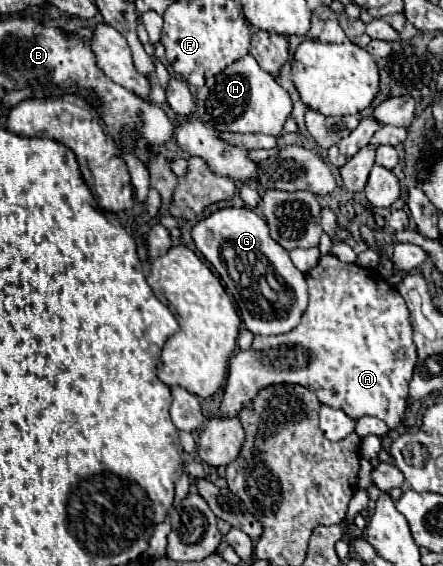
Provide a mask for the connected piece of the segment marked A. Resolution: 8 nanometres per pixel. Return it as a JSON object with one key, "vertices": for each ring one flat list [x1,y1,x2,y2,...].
{"vertices":[[330,253,322,255,316,267,306,273,306,281,310,303,300,325,284,335,256,335,250,349,238,351,230,357,228,381,218,417,232,417,232,413,238,415,240,409,252,403,252,397,256,397,256,393,268,385,296,383,314,391,324,405,342,409,352,419,372,415,382,419,390,429,398,427,406,411,408,383,416,365,416,345,412,341,412,325,406,301,378,271,358,267,354,263,342,263]]}

